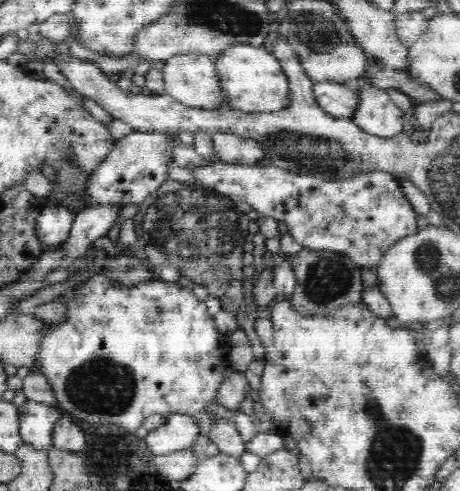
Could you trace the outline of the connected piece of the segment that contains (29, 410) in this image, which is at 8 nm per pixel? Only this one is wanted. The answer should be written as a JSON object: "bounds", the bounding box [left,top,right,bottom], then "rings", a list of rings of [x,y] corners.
{"bounds":[18,401,64,450],"rings":[[[27,401],[18,408],[20,436],[37,450],[53,446],[54,428],[64,413],[56,407]]]}

